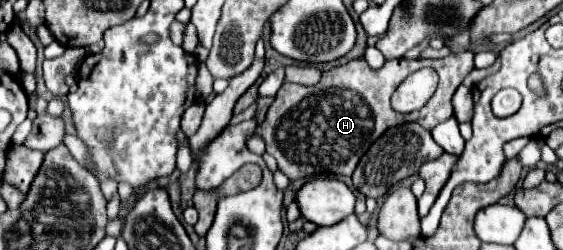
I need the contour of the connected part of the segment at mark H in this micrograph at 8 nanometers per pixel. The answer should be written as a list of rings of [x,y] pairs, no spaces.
[[[458,53],[458,55],[448,55],[444,59],[440,59],[440,83],[438,89],[434,93],[434,97],[418,111],[412,113],[396,113],[390,107],[390,95],[392,91],[414,71],[422,69],[422,67],[432,67],[434,61],[432,59],[392,59],[386,61],[384,67],[380,69],[370,69],[368,63],[364,59],[358,61],[350,61],[346,65],[338,65],[332,67],[330,71],[326,71],[322,75],[322,81],[316,87],[304,87],[304,85],[296,85],[296,83],[284,83],[280,87],[280,91],[276,93],[274,103],[268,109],[268,115],[264,119],[262,125],[258,125],[256,133],[264,137],[266,141],[266,151],[278,161],[278,167],[282,169],[282,173],[294,181],[294,179],[320,179],[320,177],[330,177],[330,175],[352,175],[352,171],[356,169],[360,157],[364,155],[364,151],[368,151],[368,147],[388,129],[394,125],[402,125],[402,123],[420,123],[424,129],[432,129],[438,123],[446,121],[448,117],[452,117],[452,95],[458,89],[458,85],[464,81],[464,77],[474,69],[474,55],[472,53]]]

